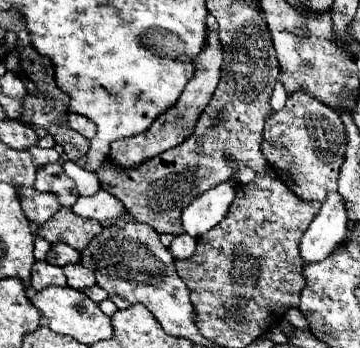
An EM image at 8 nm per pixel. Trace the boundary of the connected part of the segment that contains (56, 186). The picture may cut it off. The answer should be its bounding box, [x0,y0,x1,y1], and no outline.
[35,163,81,207]

